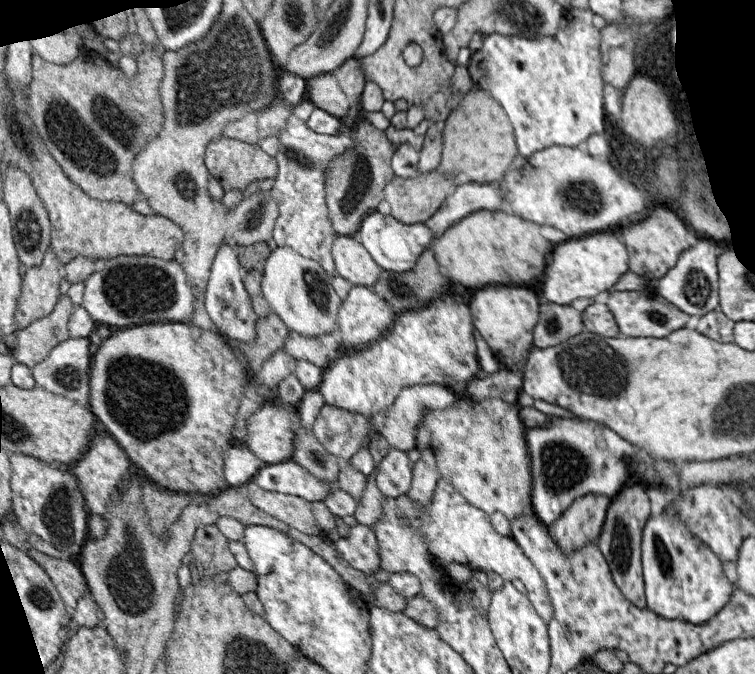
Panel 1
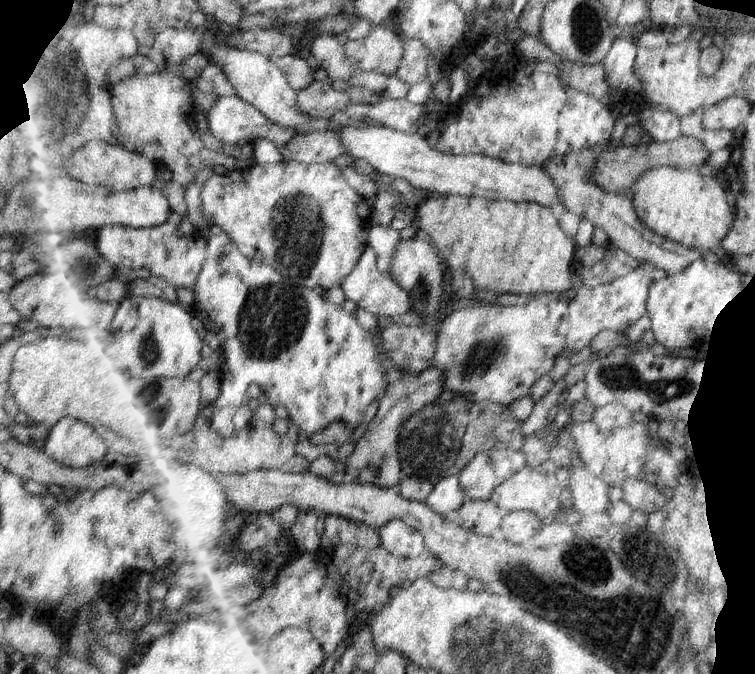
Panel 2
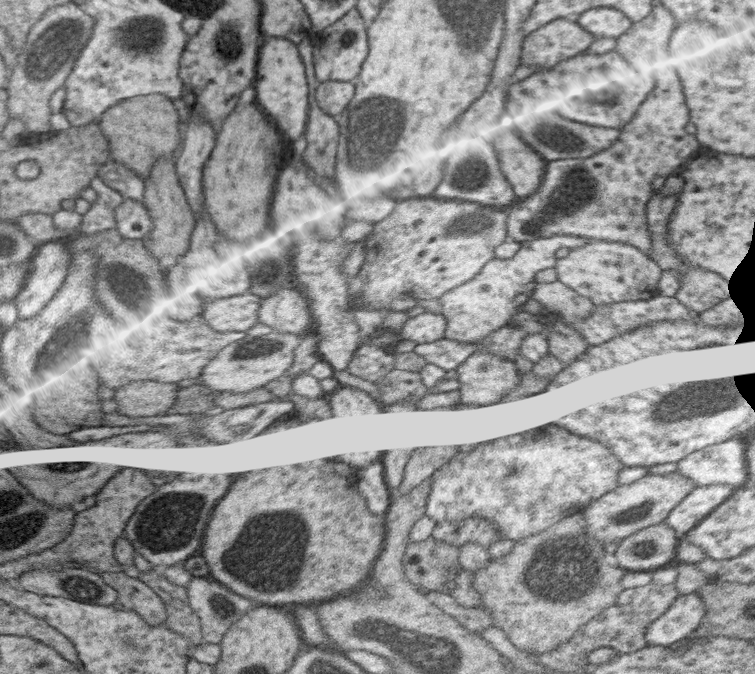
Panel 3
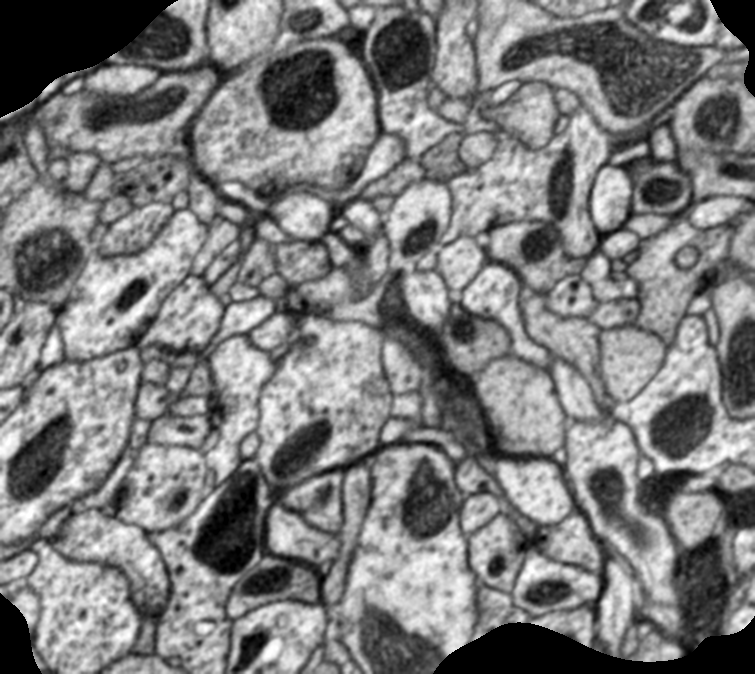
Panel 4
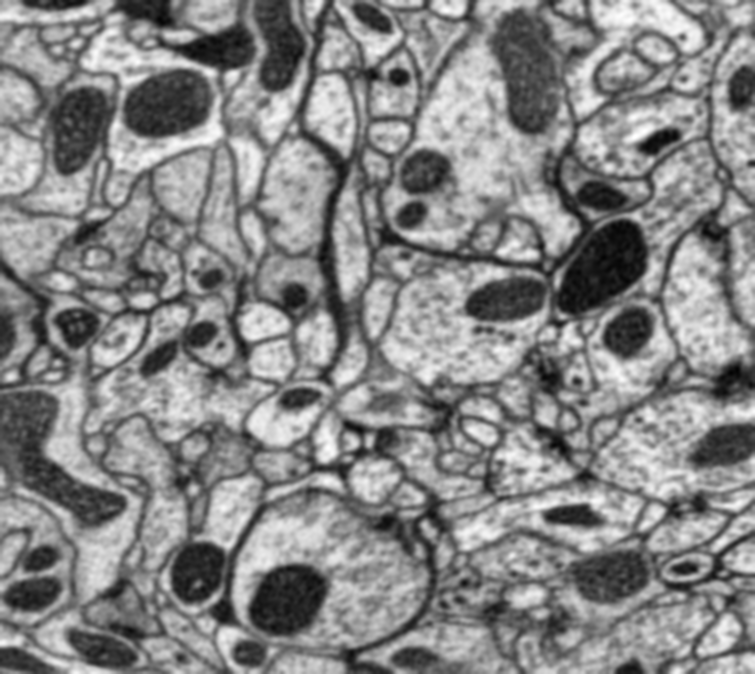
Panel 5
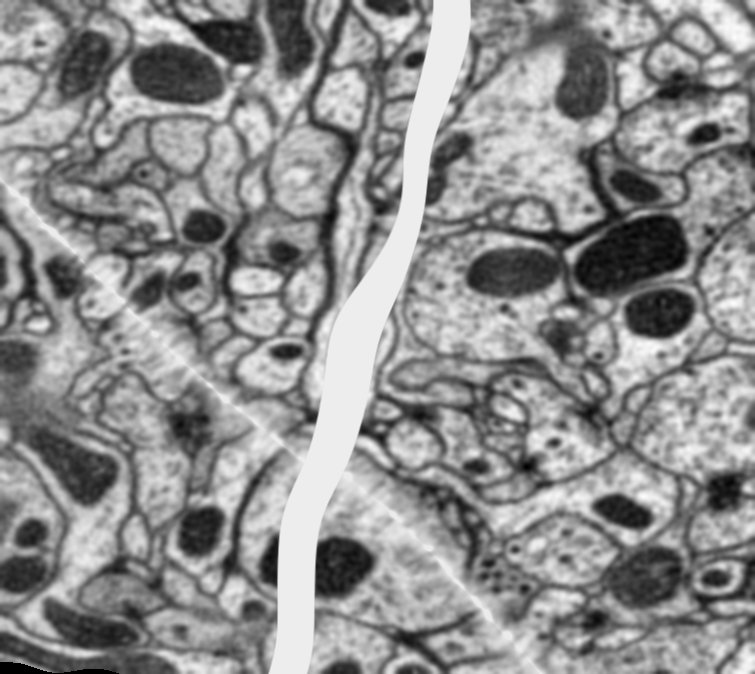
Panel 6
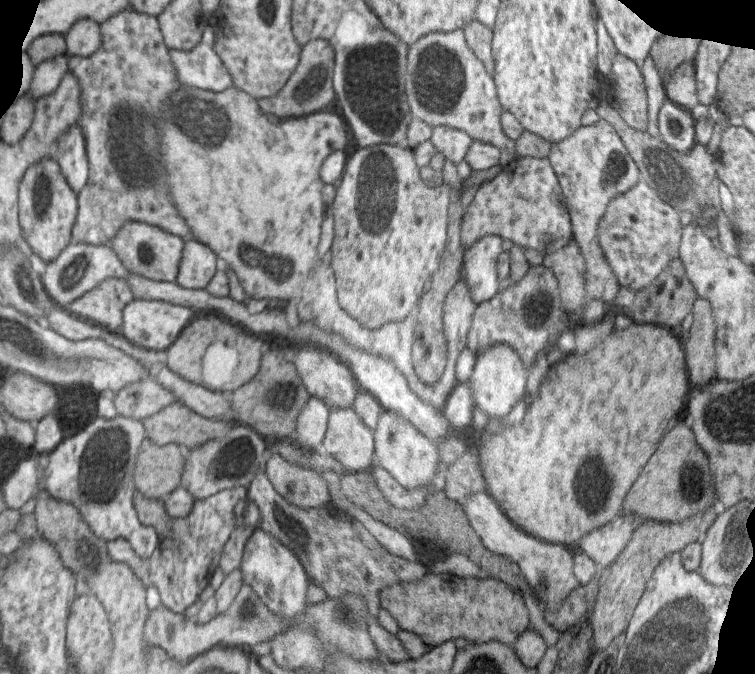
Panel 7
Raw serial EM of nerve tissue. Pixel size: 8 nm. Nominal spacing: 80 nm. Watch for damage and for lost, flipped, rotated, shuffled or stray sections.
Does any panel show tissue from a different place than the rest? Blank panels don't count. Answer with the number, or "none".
2

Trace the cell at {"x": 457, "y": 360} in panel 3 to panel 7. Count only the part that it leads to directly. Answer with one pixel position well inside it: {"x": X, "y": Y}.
{"x": 479, "y": 266}

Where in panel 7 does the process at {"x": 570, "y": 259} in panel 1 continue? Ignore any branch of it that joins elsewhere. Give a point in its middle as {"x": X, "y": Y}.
{"x": 153, "y": 324}

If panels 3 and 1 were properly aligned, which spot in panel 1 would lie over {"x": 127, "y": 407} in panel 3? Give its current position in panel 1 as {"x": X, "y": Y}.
{"x": 245, "y": 212}

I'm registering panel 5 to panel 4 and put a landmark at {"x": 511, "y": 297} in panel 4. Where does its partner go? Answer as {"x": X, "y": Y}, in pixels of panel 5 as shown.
{"x": 243, "y": 305}

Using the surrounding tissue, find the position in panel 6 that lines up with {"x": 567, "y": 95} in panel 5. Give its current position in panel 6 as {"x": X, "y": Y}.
{"x": 614, "y": 82}

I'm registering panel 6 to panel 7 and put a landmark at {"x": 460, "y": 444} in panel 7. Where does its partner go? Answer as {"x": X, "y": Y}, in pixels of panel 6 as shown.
{"x": 310, "y": 403}

